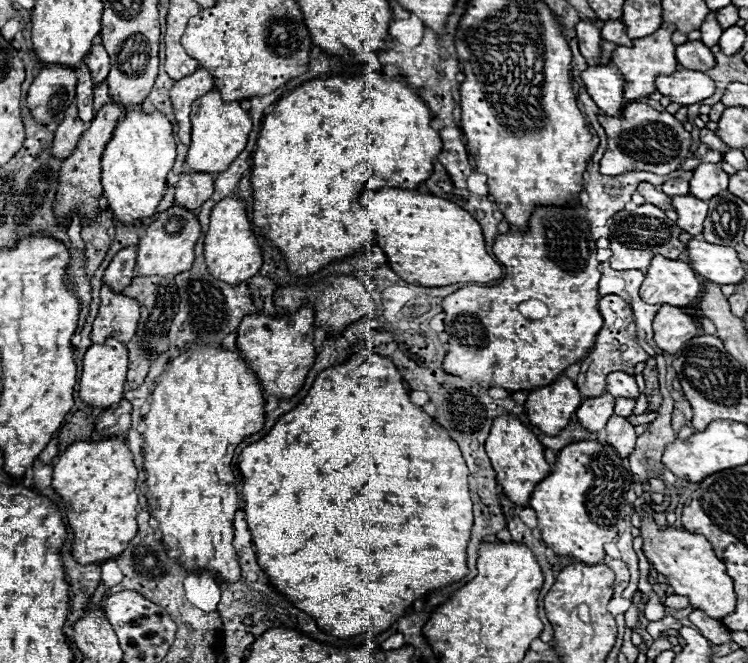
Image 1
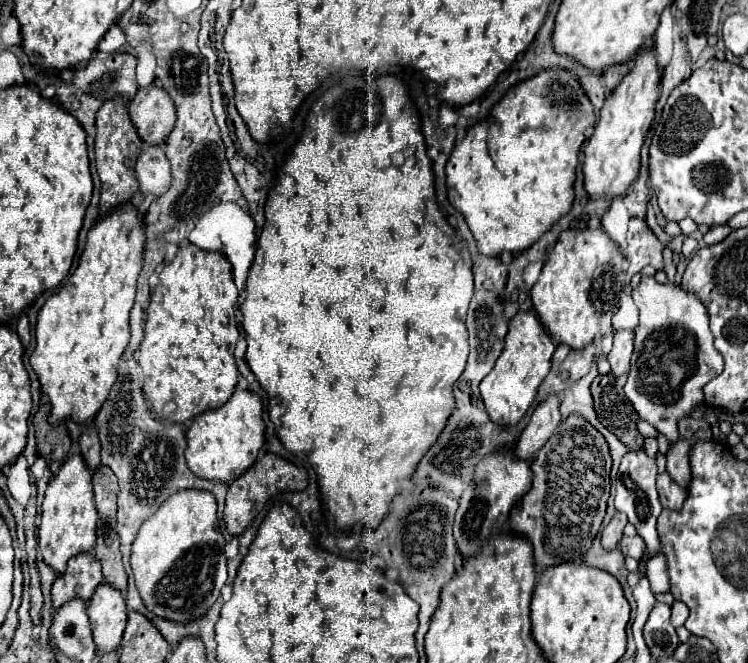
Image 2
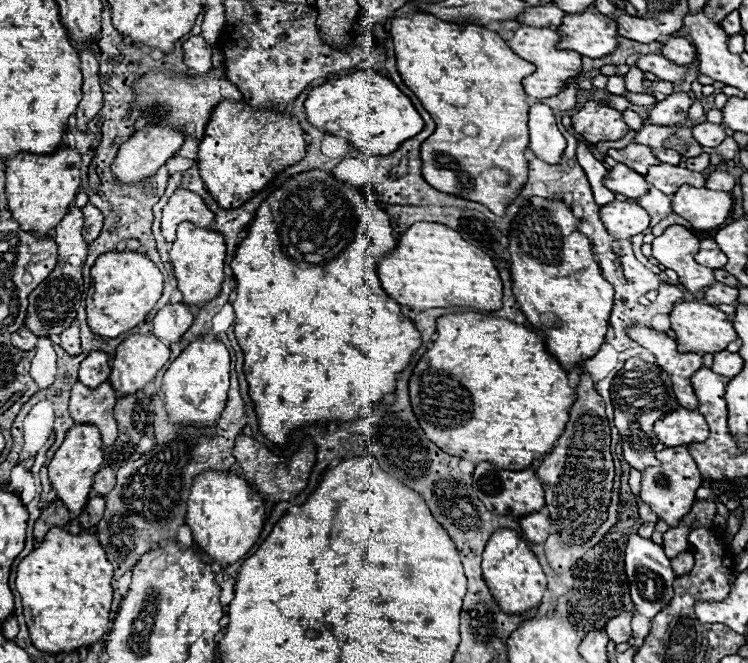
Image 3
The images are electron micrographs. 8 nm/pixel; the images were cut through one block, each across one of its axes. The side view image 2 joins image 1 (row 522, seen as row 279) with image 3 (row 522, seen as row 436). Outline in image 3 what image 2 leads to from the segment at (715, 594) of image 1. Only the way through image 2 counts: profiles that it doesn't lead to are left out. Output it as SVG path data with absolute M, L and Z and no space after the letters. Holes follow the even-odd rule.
M674 446L674 448L664 448L656 452L656 458L660 460L660 466L648 466L642 472L642 490L640 490L640 500L650 504L650 508L662 518L668 526L676 526L682 516L686 516L696 500L696 490L702 482L700 470L692 456L688 454L686 446Z

